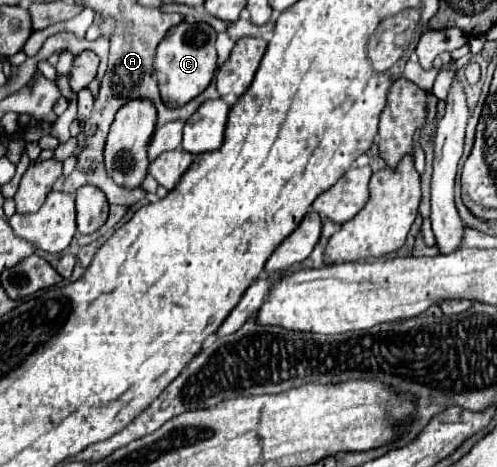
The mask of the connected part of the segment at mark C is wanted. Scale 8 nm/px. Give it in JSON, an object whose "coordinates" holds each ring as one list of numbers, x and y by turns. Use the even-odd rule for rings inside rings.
{"coordinates":[[183,20,181,24,173,26,167,36,159,42,157,54,153,60,153,68,157,74,161,98,167,106,179,108,185,106,189,100,199,96,211,82,213,72,217,68,217,50,215,50,217,32,207,22,197,20]]}

